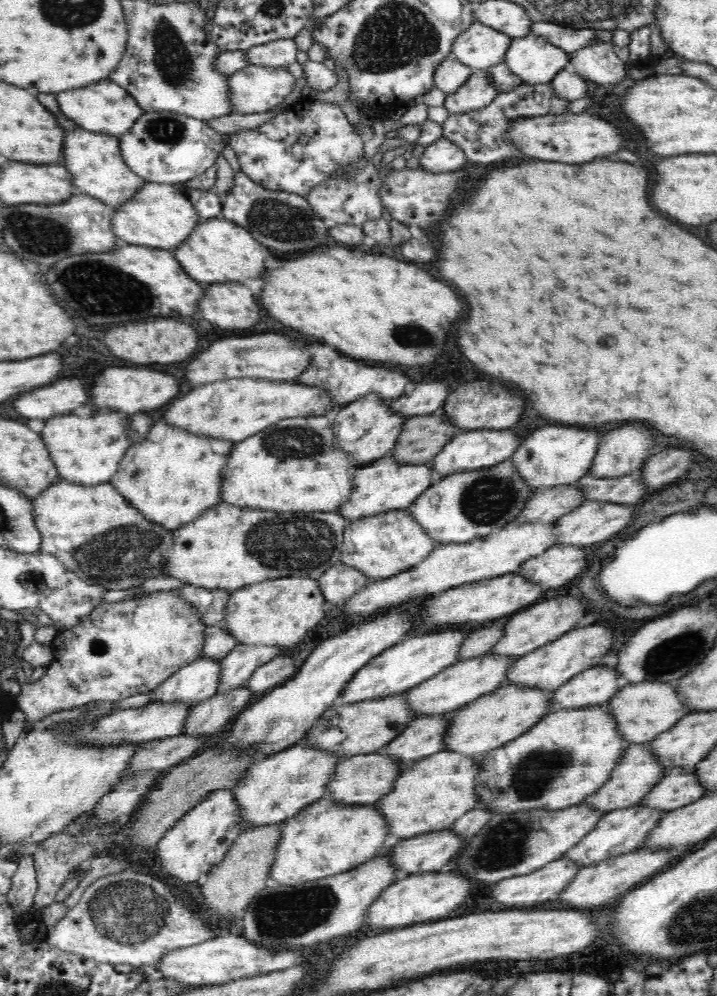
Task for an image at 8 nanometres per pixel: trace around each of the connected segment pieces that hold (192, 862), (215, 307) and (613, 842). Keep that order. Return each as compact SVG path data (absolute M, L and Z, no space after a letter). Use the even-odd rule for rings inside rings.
M230 789L214 790L192 810L189 810L159 841L155 852L162 861L162 870L178 884L194 884L202 874L208 874L220 864L235 839L242 832Z
M212 284L202 300L204 318L224 330L246 330L262 322L256 294L240 284Z
M638 805L628 808L613 810L608 814L601 815L598 822L594 824L594 829L590 830L586 837L583 837L578 844L574 844L570 850L566 850L563 859L572 861L578 870L596 865L597 862L608 860L609 858L619 857L623 854L636 851L640 842L658 824L658 820L664 815L663 812L650 811Z

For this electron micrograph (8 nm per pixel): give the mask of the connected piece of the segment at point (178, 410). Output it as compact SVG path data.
M236 378L214 382L208 386L194 388L186 396L176 397L168 406L162 422L175 429L180 429L208 440L226 440L229 443L240 442L260 430L294 416L307 417L308 414L326 413L326 393L314 387L286 384L286 382L258 382L250 378Z

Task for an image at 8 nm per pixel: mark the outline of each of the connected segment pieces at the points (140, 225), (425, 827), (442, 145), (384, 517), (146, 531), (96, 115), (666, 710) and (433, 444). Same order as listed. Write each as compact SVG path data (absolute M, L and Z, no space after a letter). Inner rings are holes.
M153 182L137 194L132 202L117 209L114 218L114 233L121 243L136 246L147 246L151 249L162 249L172 253L185 244L203 223L196 206L181 185L165 185Z
M438 752L433 756L424 758L414 764L400 768L398 778L395 778L394 788L390 794L384 794L380 802L376 802L376 810L382 814L382 820L386 822L389 842L406 841L426 833L440 832L449 829L453 822L464 816L468 810L478 806L476 800L476 786L474 778L478 774L478 760L471 758L459 758L450 752Z
M445 136L426 146L420 165L434 172L454 172L469 161L465 150Z
M403 510L390 511L373 517L361 518L345 526L340 562L358 570L371 581L400 574L416 566L435 547L428 535Z
M60 480L49 485L31 500L34 525L40 533L40 550L45 555L52 555L64 565L68 572L78 575L86 583L100 587L102 592L124 590L144 584L146 580L160 574L160 556L172 544L170 531L142 518L134 507L130 506L110 482L96 486L80 486Z
M111 78L86 86L85 89L58 93L57 102L61 112L83 129L118 138L128 133L136 121L146 114L138 101Z
M642 682L636 686L620 688L619 692L608 700L605 708L614 720L614 731L618 733L618 739L622 739L625 746L643 745L654 740L660 732L668 730L675 722L687 716L688 712L682 708L673 684L654 682Z
M439 413L408 417L398 430L390 457L399 465L425 465L456 432L455 426Z

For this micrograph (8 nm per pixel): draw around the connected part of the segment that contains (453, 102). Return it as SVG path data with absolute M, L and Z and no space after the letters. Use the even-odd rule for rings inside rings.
M474 71L468 82L445 98L450 114L478 110L488 106L499 93L494 77L487 71Z

